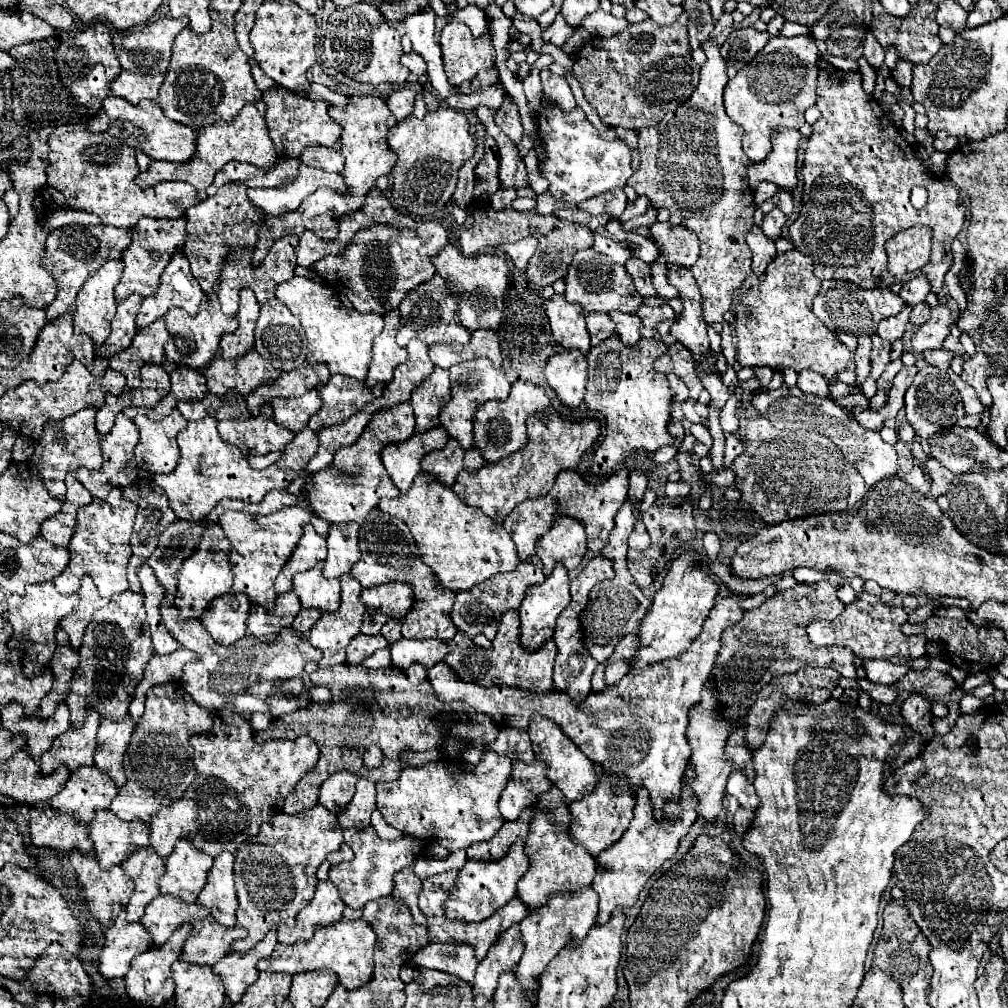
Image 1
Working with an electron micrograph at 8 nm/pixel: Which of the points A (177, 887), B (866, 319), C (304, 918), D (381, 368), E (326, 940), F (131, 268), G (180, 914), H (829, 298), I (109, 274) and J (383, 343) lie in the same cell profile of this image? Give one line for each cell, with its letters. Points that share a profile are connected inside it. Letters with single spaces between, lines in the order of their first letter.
A
B H
C
D J
E
F
G
I

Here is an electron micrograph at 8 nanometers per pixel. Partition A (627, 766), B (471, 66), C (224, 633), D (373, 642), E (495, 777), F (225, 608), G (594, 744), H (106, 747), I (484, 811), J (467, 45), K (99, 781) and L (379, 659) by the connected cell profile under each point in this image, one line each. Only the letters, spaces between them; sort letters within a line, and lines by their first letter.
A G
B J
C F
D
E I
H
K
L

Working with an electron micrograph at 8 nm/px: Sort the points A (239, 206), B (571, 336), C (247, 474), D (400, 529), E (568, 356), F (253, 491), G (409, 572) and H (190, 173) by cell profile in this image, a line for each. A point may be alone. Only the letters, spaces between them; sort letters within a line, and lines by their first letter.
A
B
C F
D G
E
H

